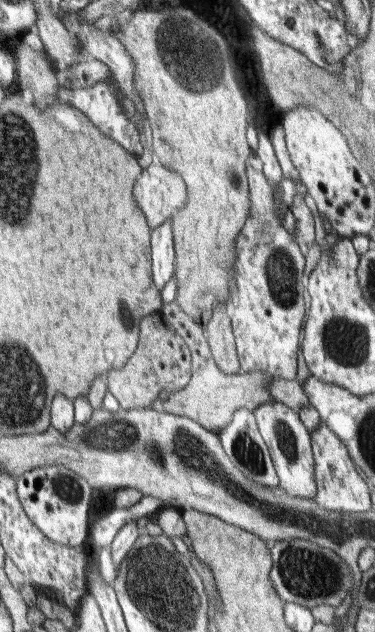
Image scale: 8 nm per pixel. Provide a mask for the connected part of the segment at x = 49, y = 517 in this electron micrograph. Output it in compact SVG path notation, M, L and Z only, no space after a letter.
M50 465L29 470L16 480L18 499L32 523L46 538L64 546L86 547L88 538L88 510L93 487L83 476L64 465Z

